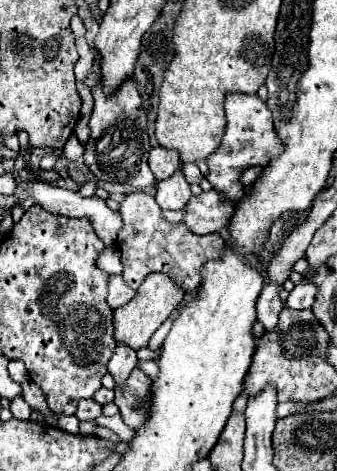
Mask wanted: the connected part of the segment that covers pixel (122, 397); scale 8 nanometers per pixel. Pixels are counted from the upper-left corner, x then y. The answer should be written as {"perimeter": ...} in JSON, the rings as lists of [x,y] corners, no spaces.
{"perimeter":[[[136,368],[128,378],[128,384],[124,388],[114,388],[114,392],[114,404],[120,408],[122,420],[134,430],[140,428],[150,416],[152,380]]]}

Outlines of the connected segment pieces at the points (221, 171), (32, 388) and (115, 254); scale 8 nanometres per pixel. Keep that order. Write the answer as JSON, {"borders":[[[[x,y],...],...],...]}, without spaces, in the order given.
{"borders":[[[[228,94],[226,96],[226,134],[222,138],[220,148],[206,160],[210,166],[208,180],[212,182],[212,188],[224,192],[230,200],[240,200],[242,184],[240,174],[250,166],[268,166],[270,160],[280,156],[284,152],[284,144],[280,136],[274,130],[272,124],[272,112],[258,96],[252,94]]],[[[27,380],[21,384],[22,387],[22,397],[32,408],[36,408],[36,410],[40,410],[42,414],[44,414],[44,418],[46,418],[46,422],[48,424],[54,424],[56,422],[56,416],[52,416],[52,412],[48,410],[48,404],[46,404],[46,400],[44,400],[44,394],[42,394],[42,390],[38,388],[38,386]]],[[[106,248],[100,258],[98,258],[98,266],[108,272],[110,276],[112,274],[122,274],[122,262],[120,262],[120,250],[118,248]]]]}

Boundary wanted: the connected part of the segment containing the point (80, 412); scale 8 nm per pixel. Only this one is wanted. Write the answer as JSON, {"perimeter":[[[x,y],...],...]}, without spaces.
{"perimeter":[[[88,398],[88,400],[80,400],[78,408],[76,408],[76,418],[78,420],[96,420],[102,414],[102,406],[96,404],[96,400]]]}

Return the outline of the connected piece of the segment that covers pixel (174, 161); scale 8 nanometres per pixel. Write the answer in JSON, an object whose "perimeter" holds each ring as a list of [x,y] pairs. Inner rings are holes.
{"perimeter":[[[162,146],[150,150],[148,164],[150,164],[150,170],[154,172],[156,180],[166,180],[166,178],[170,178],[176,170],[180,170],[178,152],[176,152],[176,150],[166,150],[166,148],[162,148]]]}

